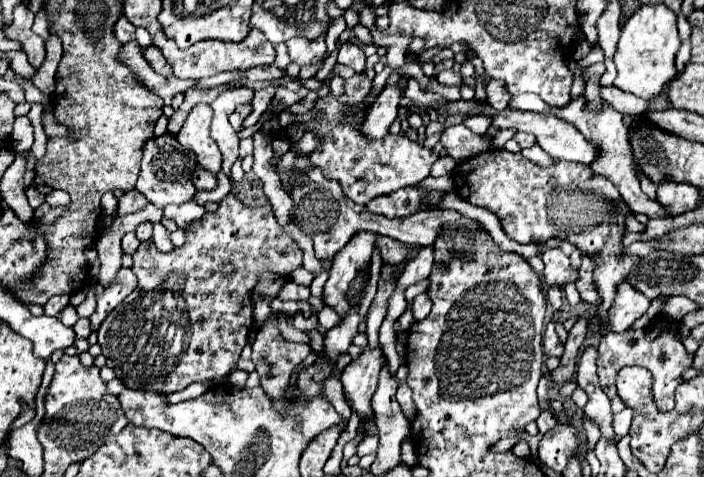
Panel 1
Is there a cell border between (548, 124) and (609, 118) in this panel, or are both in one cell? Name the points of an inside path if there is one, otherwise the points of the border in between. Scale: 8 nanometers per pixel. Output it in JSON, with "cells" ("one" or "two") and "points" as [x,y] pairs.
{"cells":"two","points":[[512,105],[515,110],[552,113],[561,119],[572,122],[585,134],[587,140],[597,144],[600,148],[597,159],[591,162],[590,165]]}

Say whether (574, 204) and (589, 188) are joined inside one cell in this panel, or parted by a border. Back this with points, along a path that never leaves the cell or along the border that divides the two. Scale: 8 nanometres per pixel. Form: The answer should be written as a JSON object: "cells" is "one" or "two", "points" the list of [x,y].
{"cells":"one","points":[[585,199]]}

